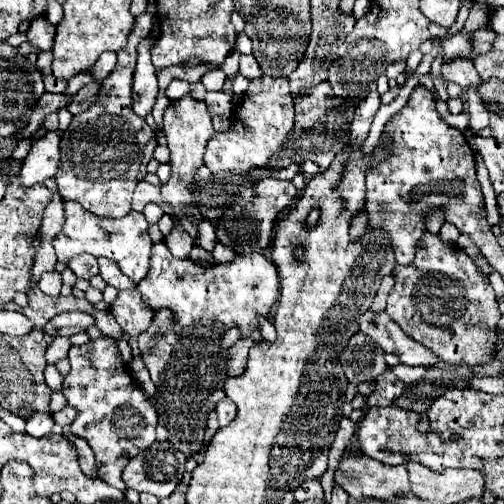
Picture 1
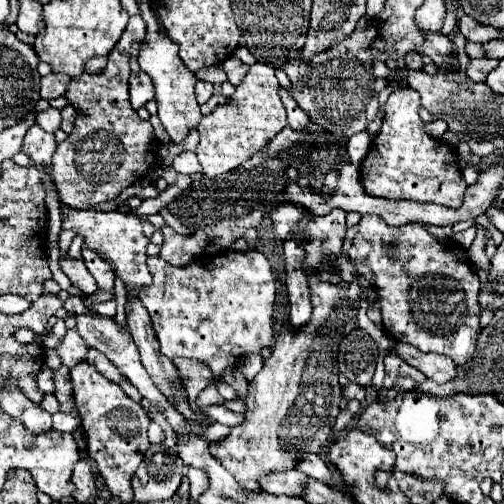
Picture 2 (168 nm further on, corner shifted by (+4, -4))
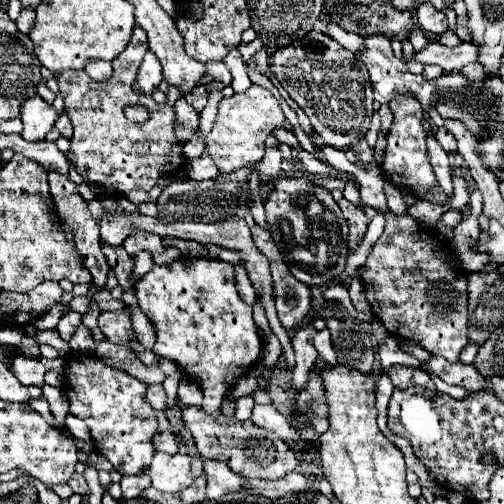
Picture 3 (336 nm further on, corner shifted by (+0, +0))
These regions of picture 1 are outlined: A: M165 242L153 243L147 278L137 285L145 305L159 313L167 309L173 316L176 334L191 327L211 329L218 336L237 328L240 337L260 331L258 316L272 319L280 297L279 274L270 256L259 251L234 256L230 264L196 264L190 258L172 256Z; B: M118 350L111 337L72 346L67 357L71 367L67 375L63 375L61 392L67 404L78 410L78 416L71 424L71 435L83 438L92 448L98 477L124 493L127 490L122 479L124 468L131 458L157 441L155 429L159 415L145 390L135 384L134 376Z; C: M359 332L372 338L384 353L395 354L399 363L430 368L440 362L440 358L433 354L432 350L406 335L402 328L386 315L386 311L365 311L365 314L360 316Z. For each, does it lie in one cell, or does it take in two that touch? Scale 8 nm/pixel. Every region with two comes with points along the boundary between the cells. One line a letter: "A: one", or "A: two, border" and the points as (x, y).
A: one
B: one
C: one

